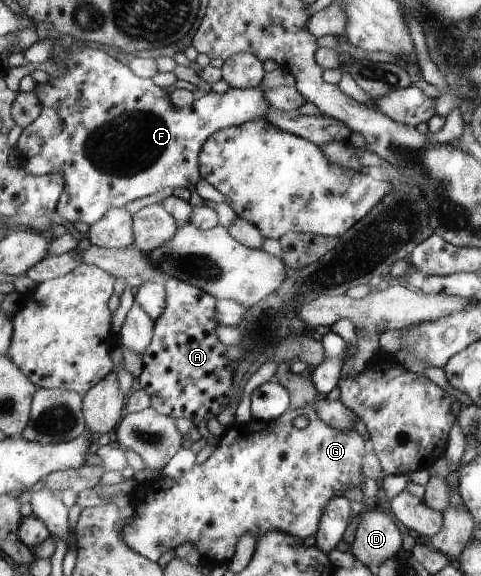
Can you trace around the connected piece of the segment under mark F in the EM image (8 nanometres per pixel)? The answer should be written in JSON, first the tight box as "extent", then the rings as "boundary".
{"extent":[16,44,271,226],"boundary":[[[74,44],[71,47],[56,47],[52,51],[51,59],[57,65],[63,67],[63,73],[57,75],[57,77],[50,76],[44,84],[36,84],[33,92],[35,92],[37,99],[40,101],[41,109],[39,115],[22,129],[16,149],[19,151],[19,157],[21,157],[19,168],[23,168],[28,174],[32,176],[49,176],[50,174],[62,173],[64,188],[59,196],[56,211],[61,217],[72,223],[81,221],[81,223],[87,223],[90,226],[95,221],[99,221],[109,208],[123,207],[129,201],[153,195],[153,193],[157,193],[161,189],[165,189],[165,187],[171,187],[173,190],[180,187],[189,188],[189,183],[194,184],[196,187],[197,180],[201,177],[198,157],[202,151],[202,145],[206,143],[206,139],[215,132],[231,126],[240,126],[255,120],[265,120],[271,107],[266,97],[266,91],[261,85],[252,88],[229,88],[224,93],[212,91],[203,96],[199,95],[198,100],[196,99],[189,107],[175,106],[170,100],[170,94],[164,91],[162,87],[155,85],[151,78],[141,79],[127,65],[115,61],[105,51],[91,49],[91,47],[82,47],[82,44]]]}

